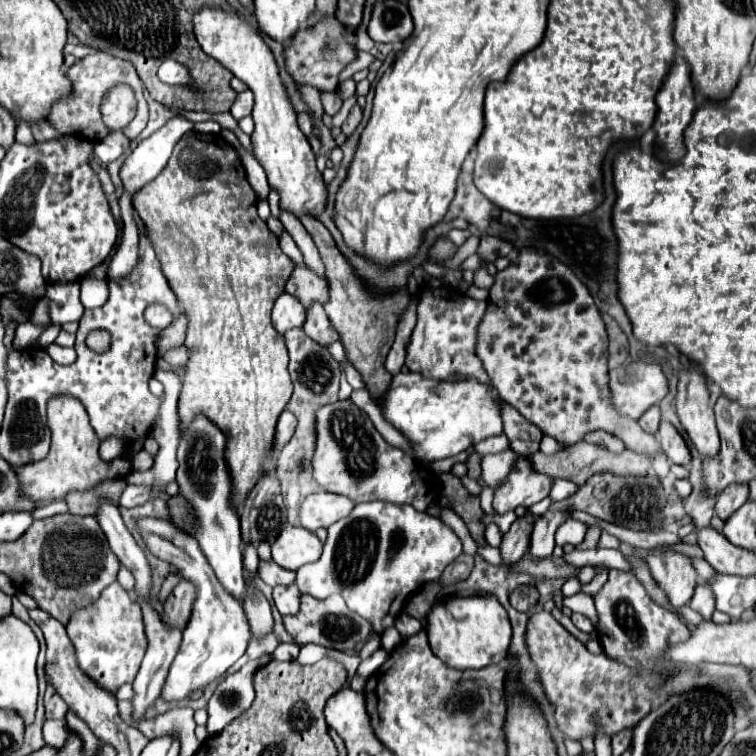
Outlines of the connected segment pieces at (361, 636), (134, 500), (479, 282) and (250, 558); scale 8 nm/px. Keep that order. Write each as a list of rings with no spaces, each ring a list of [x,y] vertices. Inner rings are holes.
[[[304,594],[300,612],[296,616],[284,616],[284,628],[298,646],[318,644],[324,648],[340,650],[340,652],[356,648],[360,642],[364,642],[372,634],[370,622],[366,618],[360,618],[352,610],[348,610],[348,606],[344,604],[340,596],[328,596],[326,600],[320,600],[320,598],[312,598]]]
[[[128,486],[122,494],[120,506],[134,508],[134,506],[140,506],[140,504],[148,502],[150,498],[152,498],[152,486]]]
[[[482,260],[482,268],[474,272],[474,274],[476,274],[476,278],[474,278],[474,284],[476,284],[478,288],[486,288],[486,290],[488,290],[488,288],[494,284],[494,278],[488,274],[488,270],[486,270],[486,264],[488,264],[488,262],[484,262],[484,260]]]
[[[246,546],[246,548],[244,548],[244,568],[246,568],[248,572],[256,572],[256,568],[258,568],[256,546]]]

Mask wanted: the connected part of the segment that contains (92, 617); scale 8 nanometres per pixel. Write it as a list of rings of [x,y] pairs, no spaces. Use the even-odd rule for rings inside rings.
[[[118,582],[108,586],[94,604],[76,610],[66,630],[76,648],[76,664],[88,678],[96,678],[112,694],[122,684],[134,682],[146,652],[146,634],[140,606],[132,602],[130,594]]]

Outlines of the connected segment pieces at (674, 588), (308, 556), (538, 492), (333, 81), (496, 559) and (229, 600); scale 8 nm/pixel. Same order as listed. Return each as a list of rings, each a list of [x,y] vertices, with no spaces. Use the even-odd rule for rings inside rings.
[[[666,548],[666,550],[652,550],[646,562],[650,566],[654,580],[668,594],[670,604],[676,610],[688,604],[698,584],[698,574],[696,568],[692,566],[692,560],[686,554]]]
[[[284,526],[272,544],[272,560],[286,570],[298,570],[308,562],[316,562],[320,558],[320,552],[322,542],[318,536],[298,526]]]
[[[518,456],[508,478],[494,488],[494,510],[504,514],[516,506],[532,506],[550,494],[554,478],[534,470],[526,456]]]
[[[324,18],[324,22],[300,30],[300,34],[296,34],[296,38],[292,38],[292,42],[286,44],[284,60],[286,60],[286,70],[294,78],[294,82],[310,84],[320,92],[336,92],[338,76],[352,60],[356,60],[356,52],[358,52],[356,46],[346,40],[344,26],[336,18],[330,20]]]
[[[480,546],[478,554],[480,554],[480,556],[482,556],[486,562],[490,562],[490,564],[494,564],[494,566],[500,566],[500,548],[492,548],[492,546]]]
[[[144,518],[144,520],[140,520],[138,526],[140,526],[140,534],[146,540],[150,552],[154,556],[170,562],[182,574],[182,578],[194,582],[198,588],[192,616],[184,628],[184,638],[182,638],[180,650],[178,650],[178,654],[170,666],[168,678],[162,686],[164,700],[168,700],[168,702],[184,700],[190,696],[192,690],[206,688],[214,678],[226,674],[226,670],[246,652],[246,646],[250,640],[248,618],[244,614],[242,600],[232,598],[232,594],[228,594],[220,586],[212,566],[208,564],[206,556],[202,554],[196,538],[192,534],[180,530],[170,520]],[[220,596],[226,596],[226,608],[224,608],[224,600]]]

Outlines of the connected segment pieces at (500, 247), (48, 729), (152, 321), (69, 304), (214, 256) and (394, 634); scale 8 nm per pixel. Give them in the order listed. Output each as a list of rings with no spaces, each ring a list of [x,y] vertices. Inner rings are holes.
[[[482,236],[480,238],[480,248],[478,256],[486,258],[488,262],[494,262],[498,256],[508,256],[508,250],[514,246],[510,242],[504,242],[502,238],[492,238],[492,236]]]
[[[48,720],[44,724],[44,740],[46,740],[46,746],[62,748],[64,742],[66,742],[66,738],[68,738],[66,720]]]
[[[160,304],[148,306],[148,310],[144,311],[144,318],[150,326],[160,328],[160,330],[164,330],[166,326],[170,326],[172,320],[174,320],[172,318],[172,312],[166,306],[160,306]]]
[[[76,282],[48,284],[46,298],[50,300],[50,318],[56,324],[76,322],[84,314],[84,306],[80,302],[80,286]]]
[[[188,132],[182,136],[182,140],[176,144],[172,158],[168,162],[168,166],[152,180],[148,182],[140,192],[136,192],[134,196],[134,208],[138,212],[138,216],[144,220],[148,236],[152,240],[152,246],[160,258],[162,264],[162,272],[172,288],[172,292],[178,298],[180,308],[186,312],[190,324],[188,324],[188,334],[186,334],[186,346],[192,350],[192,356],[186,364],[186,376],[184,376],[184,388],[180,392],[180,400],[178,400],[178,414],[180,414],[180,422],[182,426],[186,426],[196,414],[206,414],[226,436],[226,462],[232,474],[232,482],[234,482],[234,504],[238,504],[240,500],[244,500],[248,496],[248,492],[252,490],[252,486],[258,482],[260,474],[264,472],[264,462],[268,458],[268,450],[272,448],[272,438],[274,438],[274,430],[276,430],[276,422],[280,412],[286,408],[290,396],[292,396],[292,380],[288,376],[288,350],[284,346],[284,336],[278,334],[272,326],[270,320],[270,310],[274,306],[274,300],[284,292],[284,282],[288,282],[290,274],[292,274],[292,260],[280,250],[278,246],[278,238],[268,232],[266,222],[260,220],[260,216],[256,214],[256,202],[258,196],[252,190],[252,186],[246,180],[246,170],[240,162],[240,156],[236,152],[234,146],[230,146],[220,134],[200,134],[200,132]]]
[[[392,626],[392,628],[388,628],[388,630],[384,630],[384,634],[382,634],[382,648],[384,650],[394,650],[394,646],[398,644],[402,640],[402,636],[400,636],[400,632]]]

